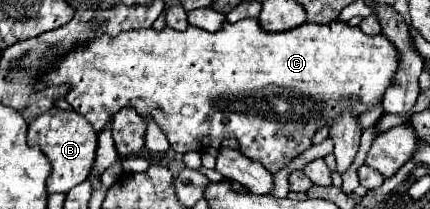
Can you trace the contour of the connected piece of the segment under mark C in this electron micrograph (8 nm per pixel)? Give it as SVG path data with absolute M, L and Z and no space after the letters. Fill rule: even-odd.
M242 19L238 23L226 21L216 33L198 27L188 27L186 31L164 27L158 33L154 29L142 29L124 31L118 37L102 35L82 51L66 55L66 61L58 63L58 67L46 75L46 83L68 83L72 89L66 101L86 117L96 131L100 131L118 109L134 107L140 115L150 115L160 125L176 153L202 151L208 147L218 149L220 141L236 139L248 159L262 163L274 175L310 147L318 129L330 127L332 119L338 119L346 109L362 115L382 103L384 91L394 85L396 71L398 49L382 33L366 35L360 27L332 21L326 25L302 23L290 31L270 35L258 27L258 19Z

